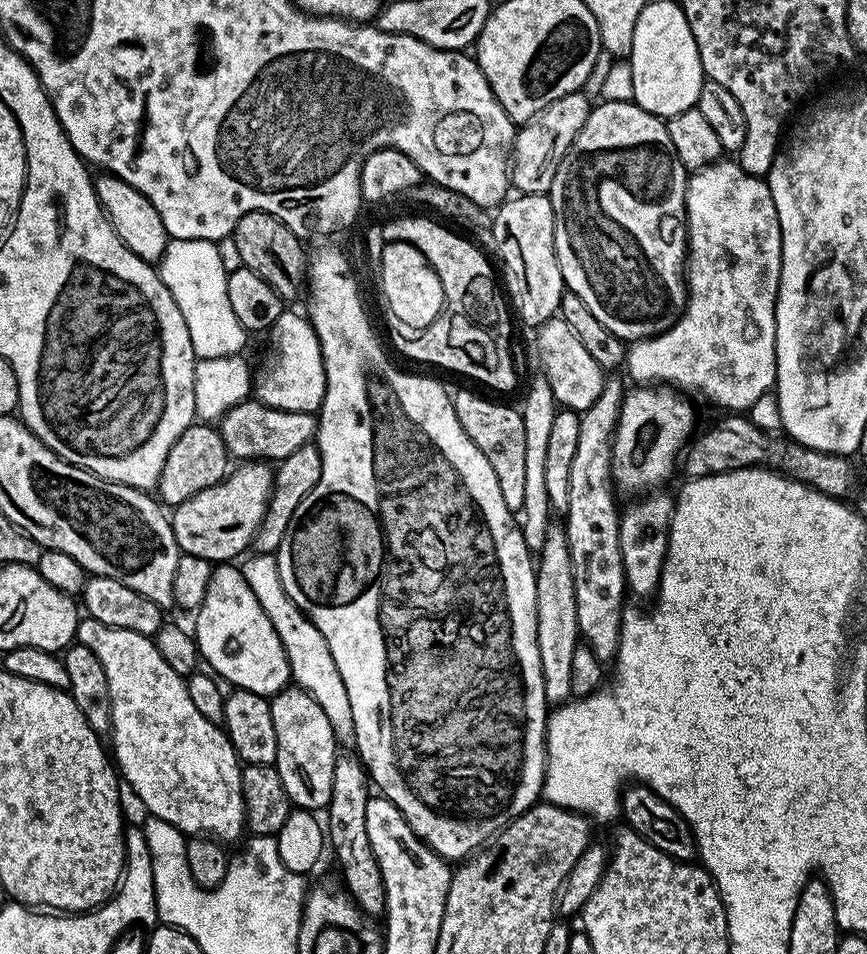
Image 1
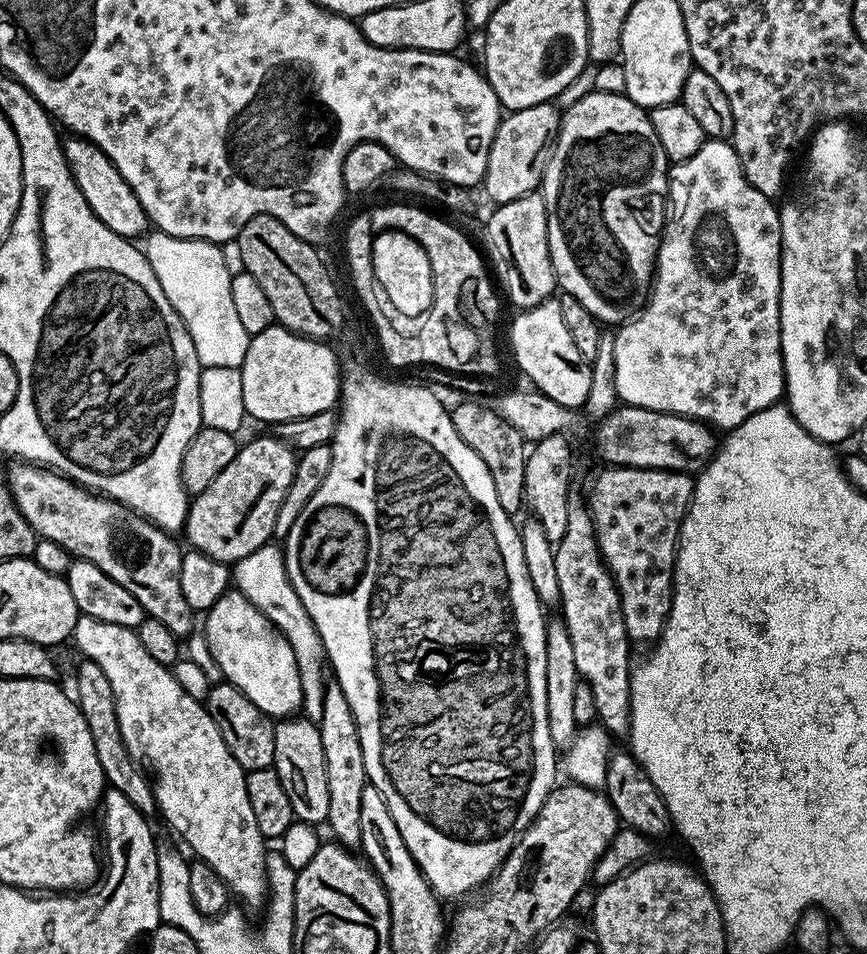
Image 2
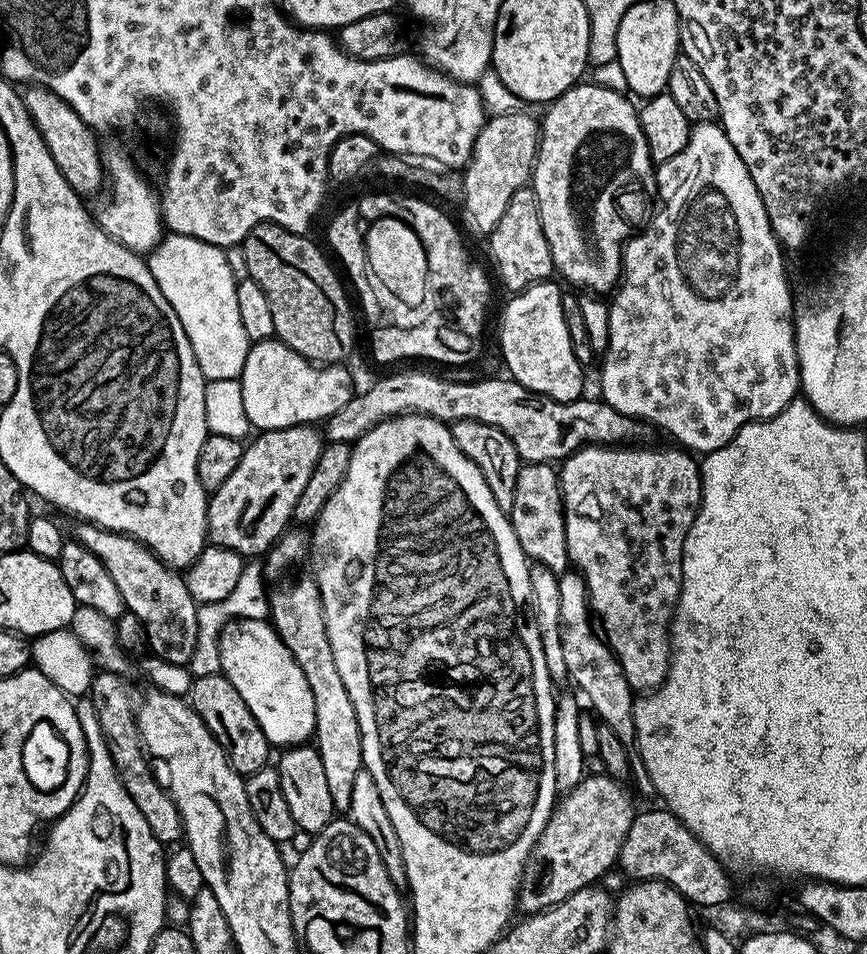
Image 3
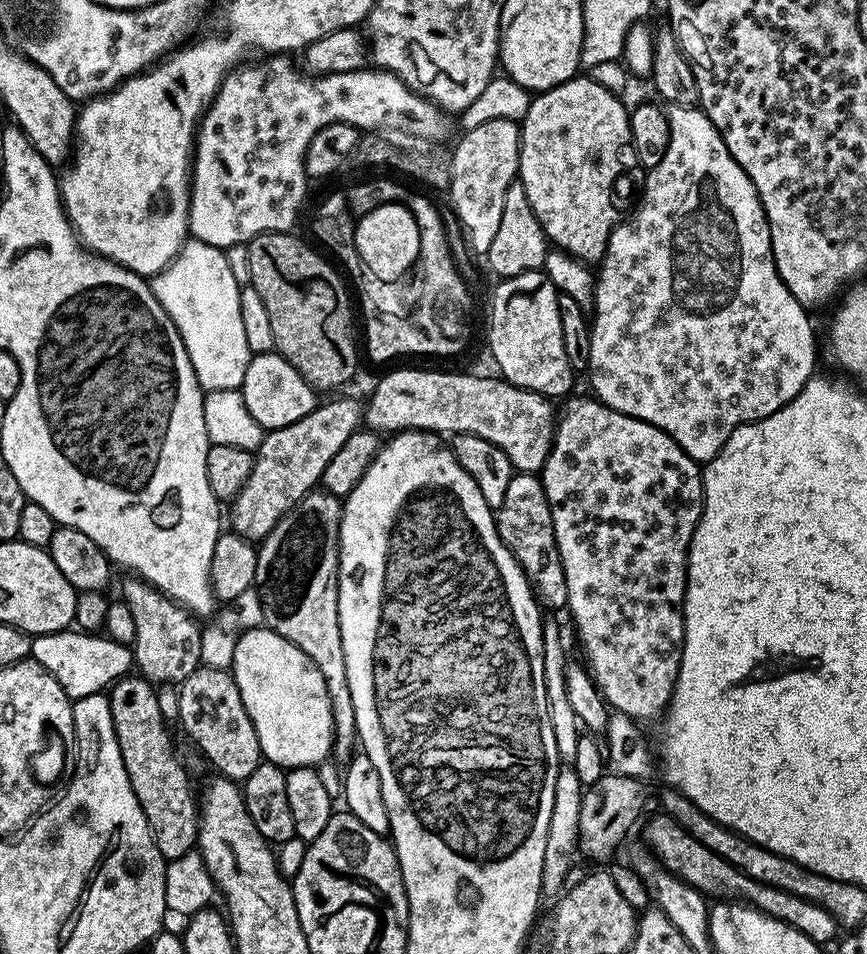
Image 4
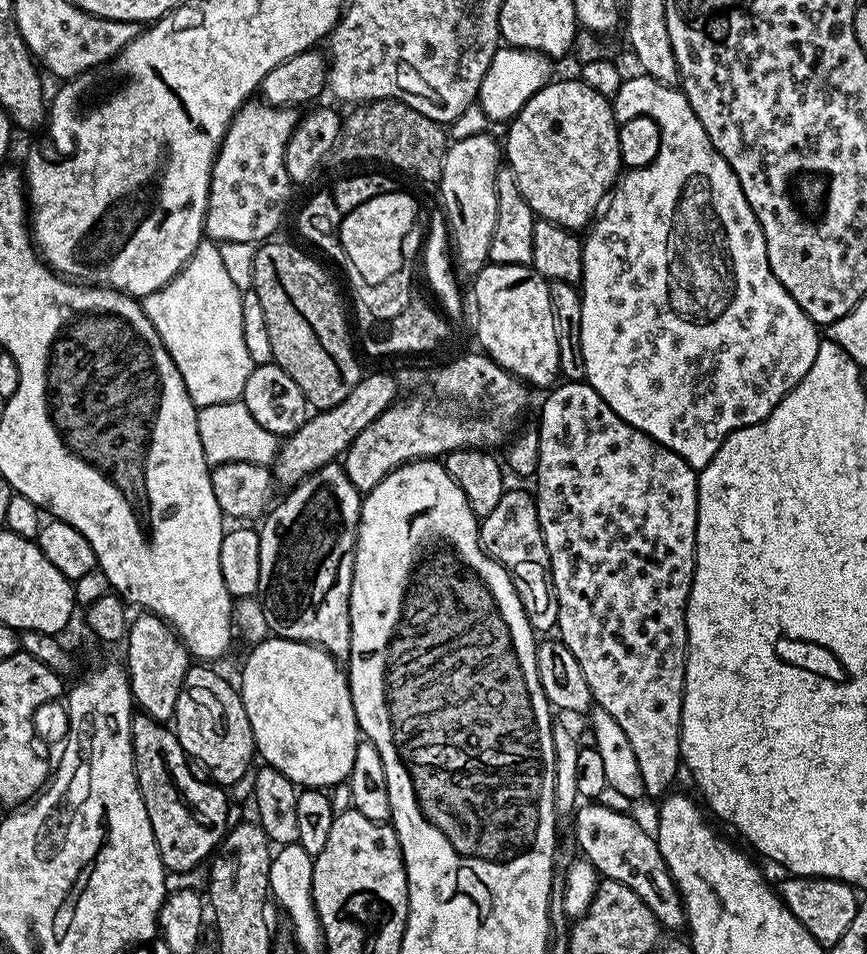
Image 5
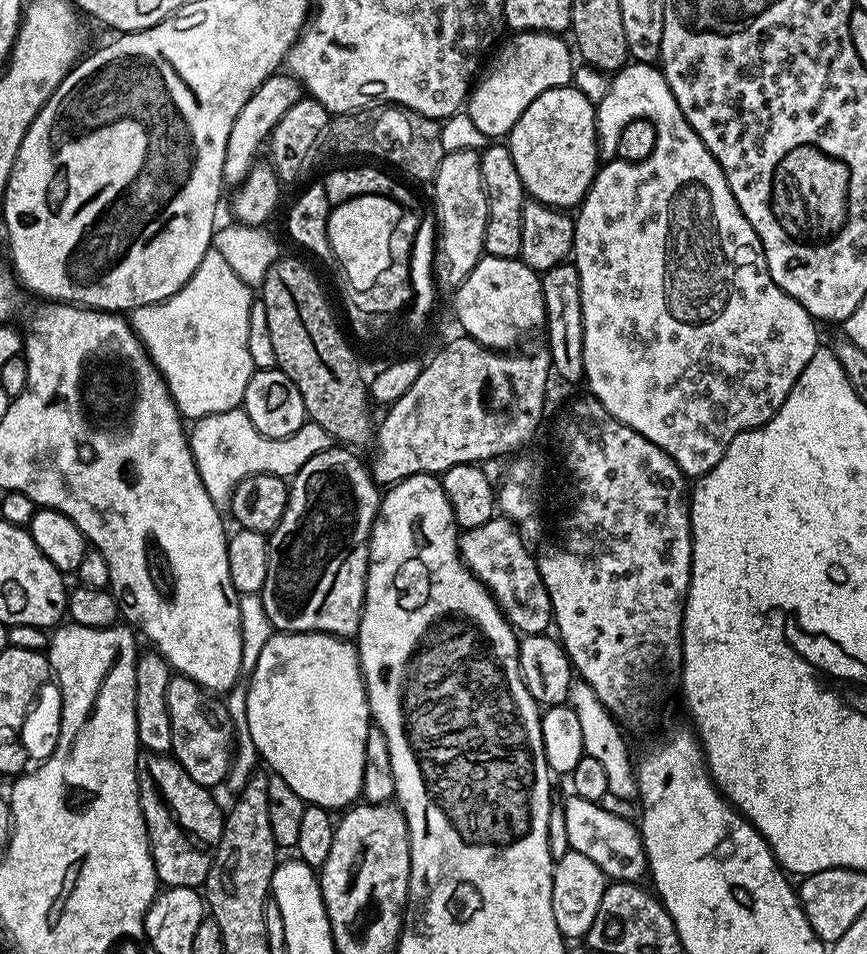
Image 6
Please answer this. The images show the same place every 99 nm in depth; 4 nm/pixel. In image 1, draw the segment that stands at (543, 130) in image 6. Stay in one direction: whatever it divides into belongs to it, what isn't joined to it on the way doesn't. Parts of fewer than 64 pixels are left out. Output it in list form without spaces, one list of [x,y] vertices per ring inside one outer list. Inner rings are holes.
[[[604,100],[593,107],[586,118],[586,126],[578,130],[578,138],[566,150],[562,162],[558,166],[558,174],[554,174],[554,182],[546,195],[550,198],[554,210],[554,250],[558,254],[558,266],[562,270],[564,287],[567,291],[578,294],[582,302],[586,302],[586,310],[606,326],[618,339],[625,342],[645,340],[647,336],[656,336],[664,332],[671,324],[680,319],[686,303],[686,253],[688,251],[688,229],[684,218],[686,206],[686,190],[688,189],[689,169],[682,166],[678,154],[674,150],[674,142],[670,142],[667,123],[661,117],[642,110],[632,100],[614,102]]]

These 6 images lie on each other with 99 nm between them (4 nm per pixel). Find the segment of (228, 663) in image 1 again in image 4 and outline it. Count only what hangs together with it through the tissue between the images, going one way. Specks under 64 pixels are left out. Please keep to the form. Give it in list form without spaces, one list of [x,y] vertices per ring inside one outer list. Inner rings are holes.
[[[254,626],[241,634],[230,653],[230,671],[242,694],[246,714],[250,714],[254,722],[261,757],[267,763],[291,770],[320,766],[324,759],[329,759],[333,742],[330,694],[326,694],[326,682],[322,682],[322,674],[318,674],[306,654],[302,654],[302,650],[294,646],[294,642],[282,638],[282,634],[278,634],[273,628]]]

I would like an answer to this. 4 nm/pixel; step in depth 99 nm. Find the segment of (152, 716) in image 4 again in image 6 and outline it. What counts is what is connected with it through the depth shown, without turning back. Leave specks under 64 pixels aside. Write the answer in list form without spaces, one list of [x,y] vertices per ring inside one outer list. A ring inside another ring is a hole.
[[[141,751],[137,755],[136,780],[140,784],[140,809],[148,831],[148,844],[152,848],[152,861],[157,881],[164,888],[199,889],[210,874],[212,859],[218,850],[218,842],[222,838],[224,829],[225,813],[222,808],[220,812],[219,806],[216,805],[216,800],[212,797],[215,795],[209,789],[198,786],[198,782],[194,782],[194,778],[190,778],[190,774],[186,774],[186,770],[182,770],[182,766],[176,761],[175,756],[163,752]]]

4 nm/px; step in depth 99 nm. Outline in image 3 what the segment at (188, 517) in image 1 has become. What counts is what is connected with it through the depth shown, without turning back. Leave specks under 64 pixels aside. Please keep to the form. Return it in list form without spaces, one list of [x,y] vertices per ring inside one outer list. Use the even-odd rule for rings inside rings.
[[[295,424],[293,428],[264,430],[257,436],[260,437],[258,437],[252,445],[249,443],[247,447],[245,447],[242,458],[234,470],[234,474],[230,474],[230,478],[226,478],[226,482],[222,482],[222,486],[218,486],[218,490],[211,493],[208,498],[208,540],[211,541],[215,547],[229,548],[230,550],[239,552],[240,555],[245,558],[256,558],[256,555],[259,557],[261,554],[267,553],[268,549],[284,535],[286,529],[293,523],[292,515],[294,514],[294,506],[298,506],[298,498],[302,498],[302,490],[306,490],[306,482],[310,482],[310,474],[314,474],[316,463],[321,454],[323,454],[325,446],[325,441],[322,439],[321,433],[317,431],[315,427],[306,424]]]

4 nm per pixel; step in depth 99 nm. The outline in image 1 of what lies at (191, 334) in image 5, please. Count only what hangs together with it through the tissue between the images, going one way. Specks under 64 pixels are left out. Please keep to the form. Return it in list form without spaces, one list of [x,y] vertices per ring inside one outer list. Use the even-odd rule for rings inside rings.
[[[169,239],[158,261],[158,271],[178,310],[182,310],[182,318],[186,318],[190,346],[194,346],[197,360],[239,356],[245,351],[244,343],[250,336],[230,306],[230,294],[226,294],[228,272],[222,266],[222,258],[218,258],[213,241]]]

